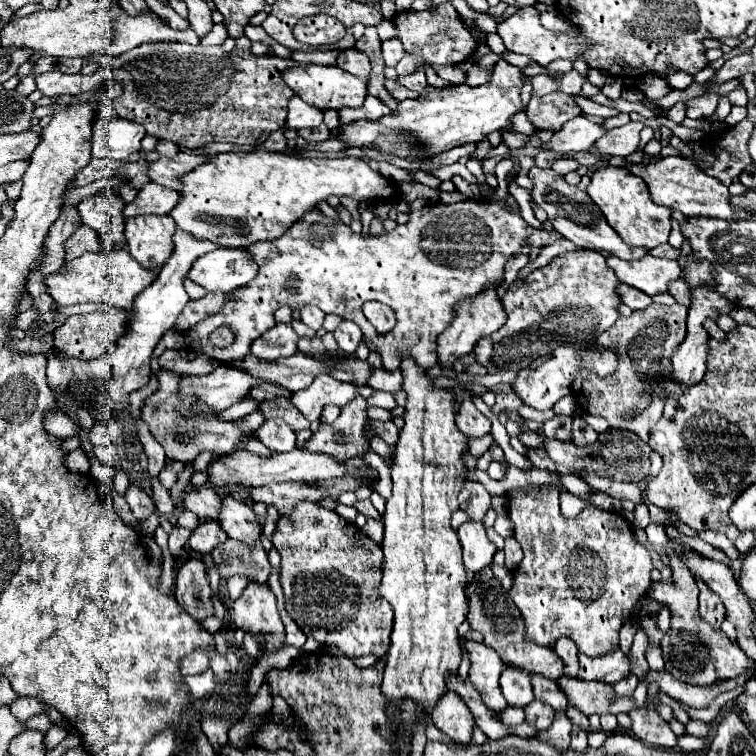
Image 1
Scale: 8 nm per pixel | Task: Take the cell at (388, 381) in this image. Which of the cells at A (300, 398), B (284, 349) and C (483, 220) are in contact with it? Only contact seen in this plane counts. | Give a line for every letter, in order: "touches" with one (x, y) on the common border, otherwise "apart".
A: touches (371, 387)
B: apart
C: touches (390, 369)

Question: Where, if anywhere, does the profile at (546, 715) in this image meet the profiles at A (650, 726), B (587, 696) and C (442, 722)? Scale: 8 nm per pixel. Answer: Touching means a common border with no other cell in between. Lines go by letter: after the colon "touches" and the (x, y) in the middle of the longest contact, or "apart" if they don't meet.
A: apart
B: apart
C: apart

